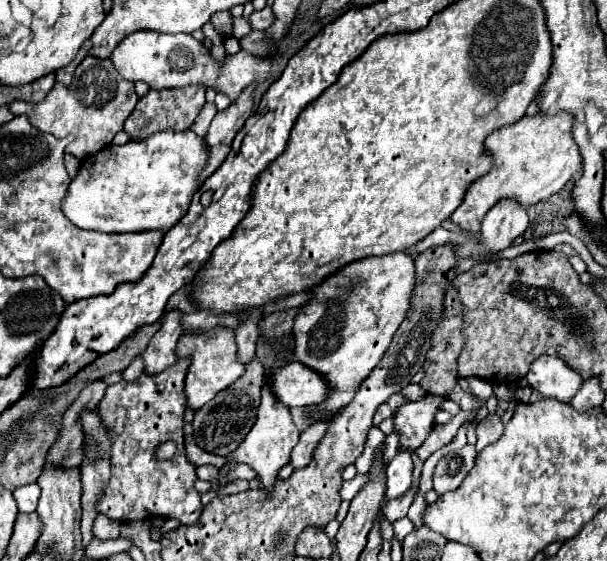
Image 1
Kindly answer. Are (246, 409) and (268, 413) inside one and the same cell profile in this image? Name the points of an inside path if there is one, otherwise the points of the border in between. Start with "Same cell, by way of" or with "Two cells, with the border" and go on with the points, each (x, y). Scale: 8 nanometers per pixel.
Two cells, with the border (228, 457), (235, 452), (239, 444), (243, 442), (251, 428), (255, 425), (262, 387), (264, 381), (266, 381)

